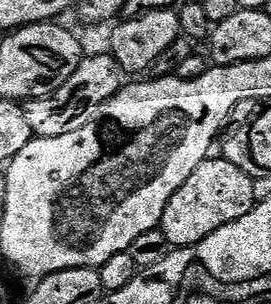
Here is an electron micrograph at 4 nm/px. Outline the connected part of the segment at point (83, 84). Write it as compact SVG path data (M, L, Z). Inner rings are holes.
M87 55L80 62L80 66L76 66L72 78L64 82L64 86L60 86L44 98L25 101L28 124L39 136L55 136L68 131L69 128L78 128L84 122L88 122L88 118L101 104L108 102L116 93L121 92L123 87L124 73L122 67L114 61L113 56Z

